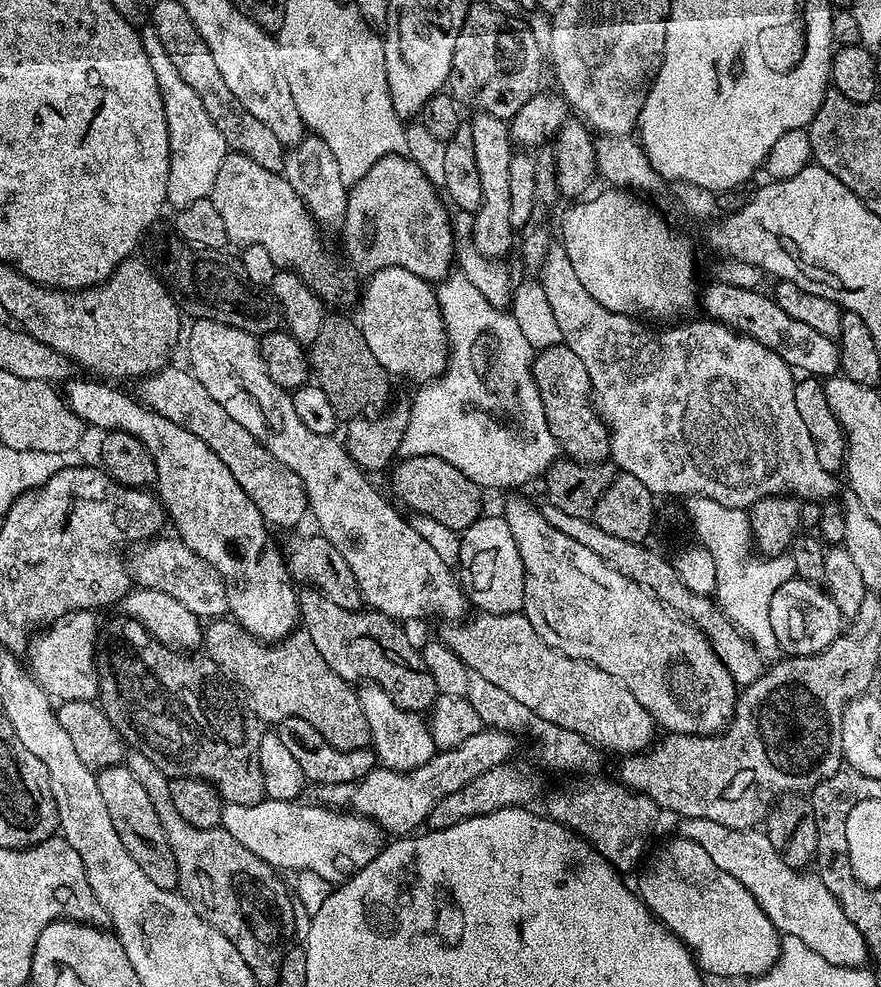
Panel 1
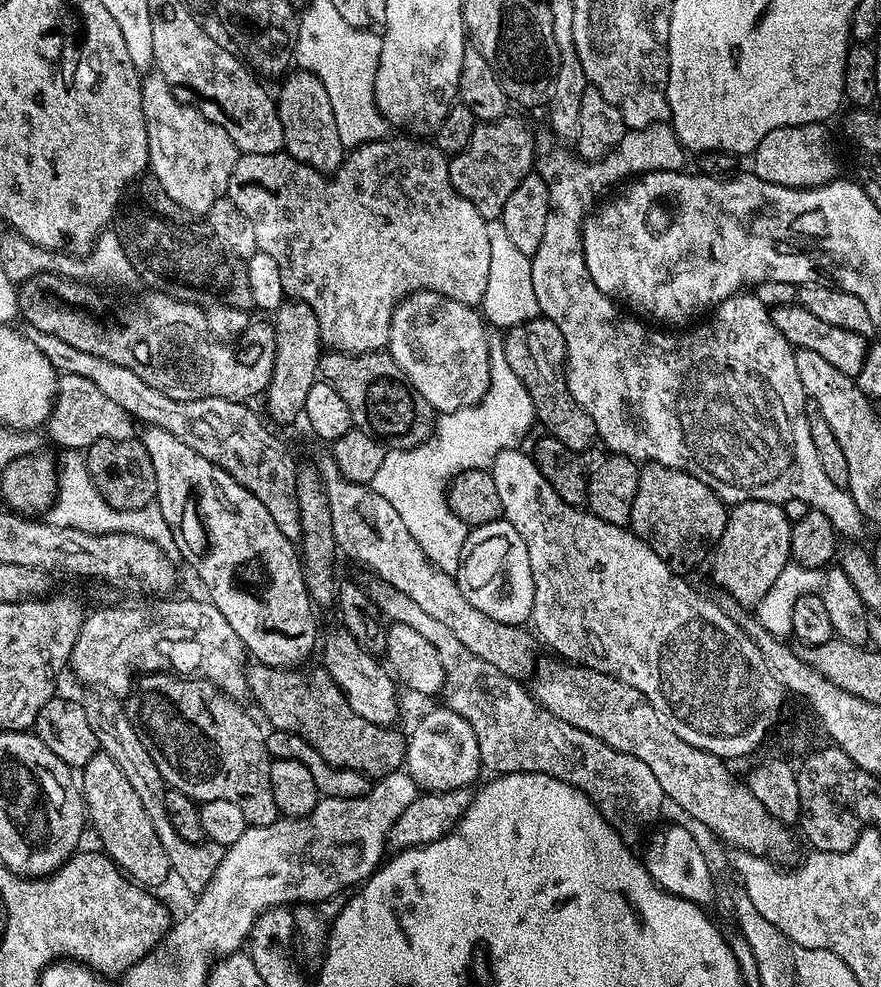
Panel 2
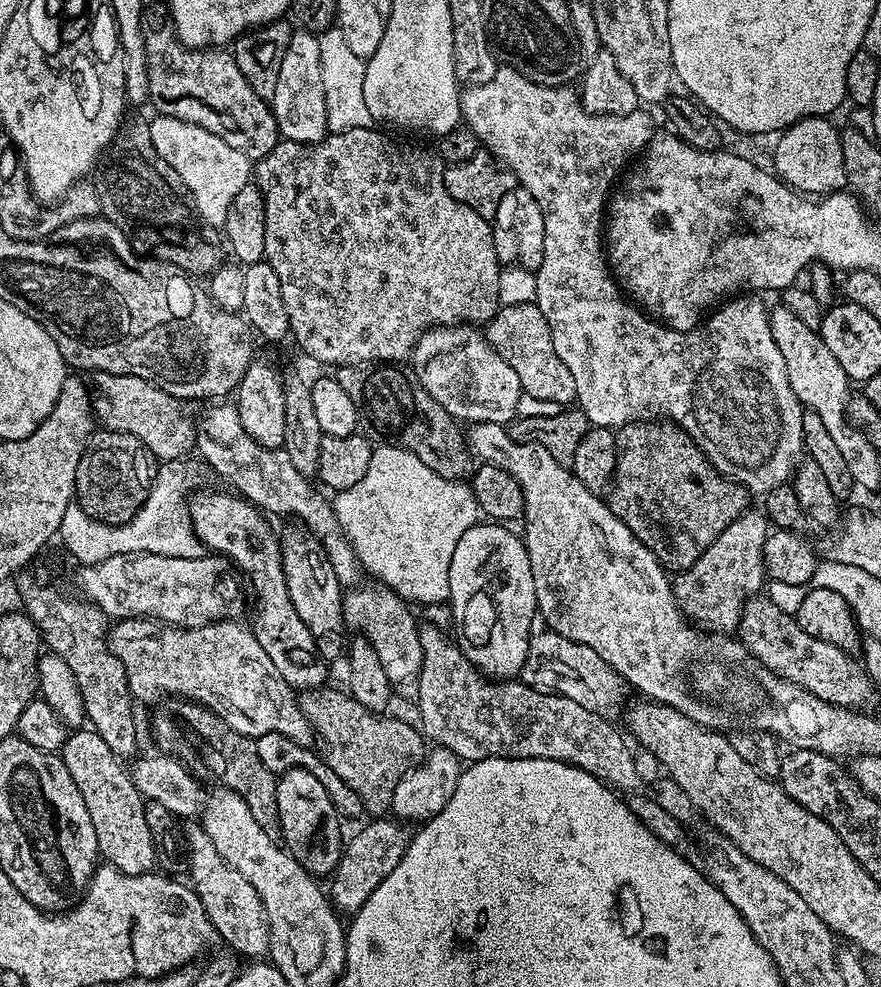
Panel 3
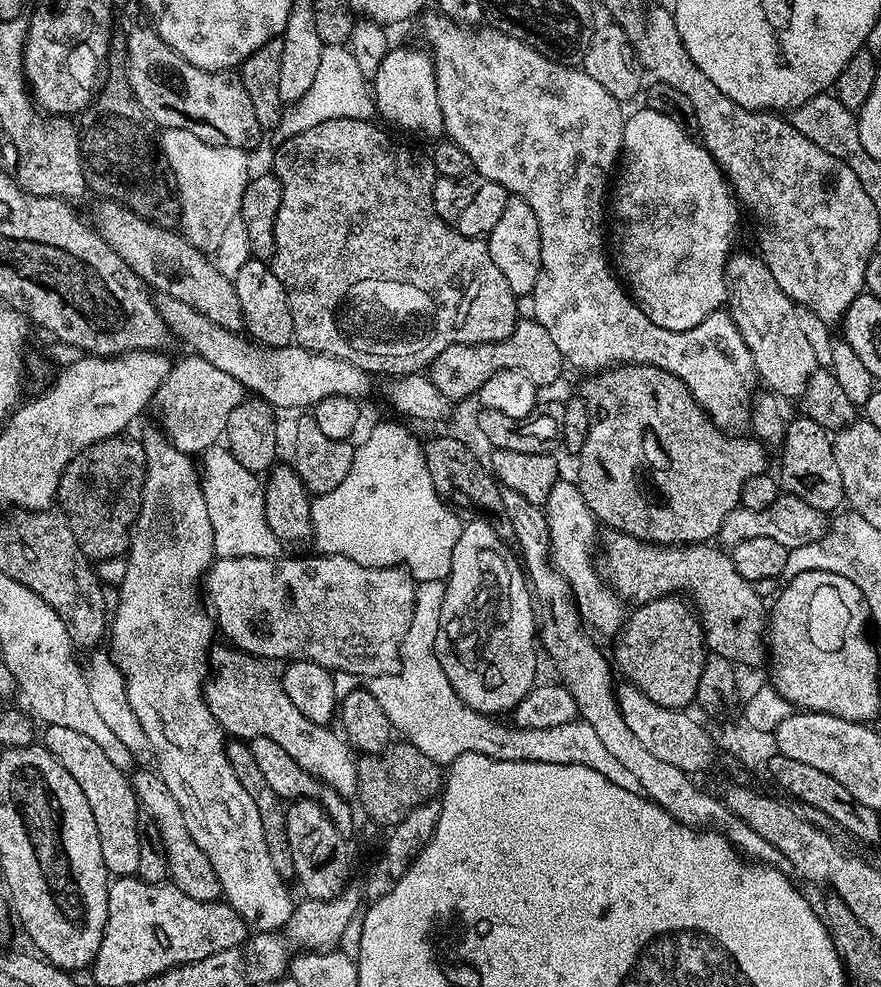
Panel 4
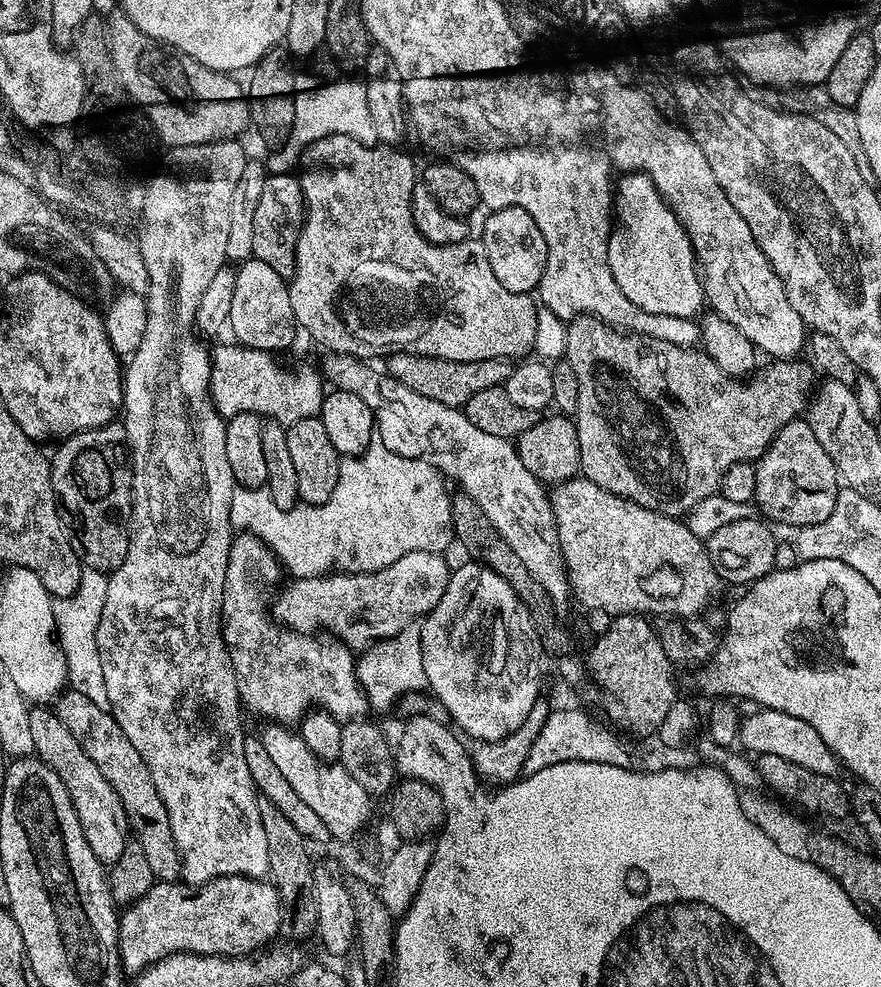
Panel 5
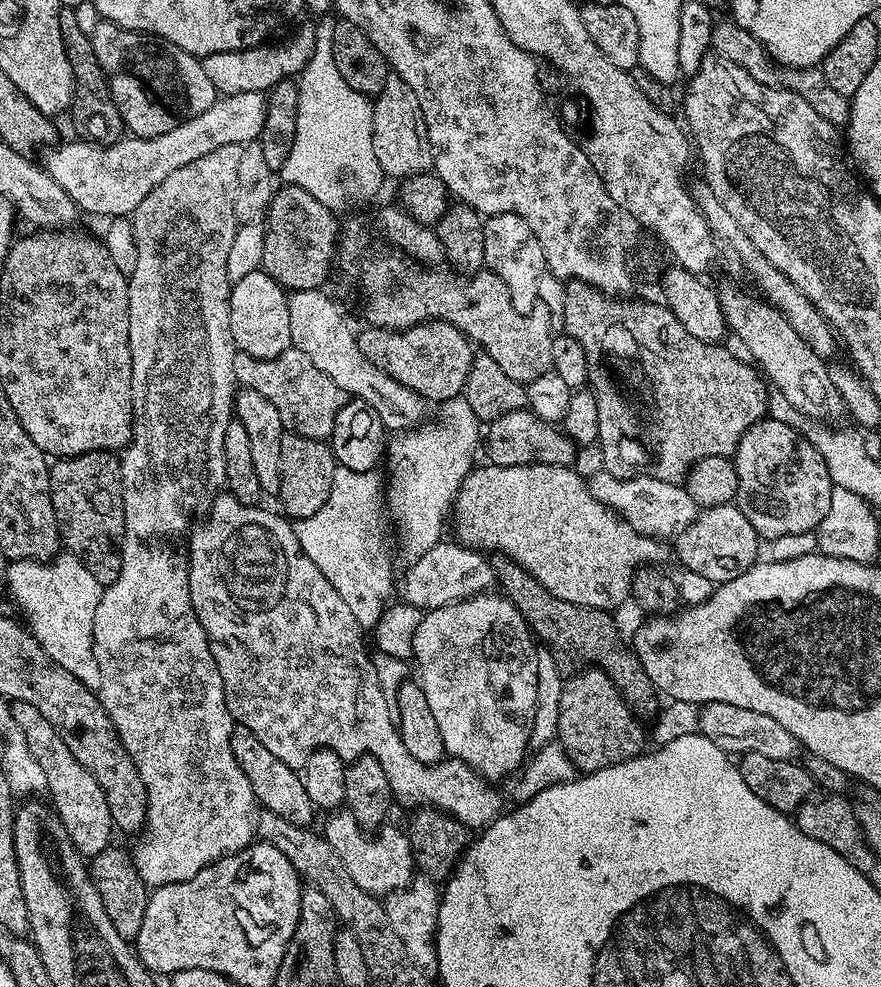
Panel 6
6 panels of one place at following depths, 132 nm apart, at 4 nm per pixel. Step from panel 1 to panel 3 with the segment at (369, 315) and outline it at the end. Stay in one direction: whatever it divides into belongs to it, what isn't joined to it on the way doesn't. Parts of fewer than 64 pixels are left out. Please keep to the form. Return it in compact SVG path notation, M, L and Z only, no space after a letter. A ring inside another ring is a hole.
M470 324L439 325L421 333L410 364L421 386L458 422L494 422L508 426L517 419L522 401L518 374L490 347L485 333Z

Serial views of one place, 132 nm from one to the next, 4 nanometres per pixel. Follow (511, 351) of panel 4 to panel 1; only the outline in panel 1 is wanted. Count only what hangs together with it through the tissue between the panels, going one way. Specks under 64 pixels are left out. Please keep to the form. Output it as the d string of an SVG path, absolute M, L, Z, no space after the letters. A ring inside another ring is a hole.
M561 342L541 348L533 355L532 373L542 398L542 410L554 434L559 451L580 464L603 464L612 454L612 434L594 403L590 374L582 366L582 358Z

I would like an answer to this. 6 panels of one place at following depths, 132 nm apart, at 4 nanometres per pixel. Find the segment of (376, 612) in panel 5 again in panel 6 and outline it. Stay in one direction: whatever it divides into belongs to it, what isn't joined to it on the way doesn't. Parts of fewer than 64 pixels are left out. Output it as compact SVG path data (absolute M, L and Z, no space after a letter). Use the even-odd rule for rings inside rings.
M458 542L451 543L436 544L429 552L415 559L413 564L416 565L404 578L403 599L409 605L421 610L441 608L447 604L456 604L459 600L479 596L497 587L492 563L485 553L474 548L465 548Z

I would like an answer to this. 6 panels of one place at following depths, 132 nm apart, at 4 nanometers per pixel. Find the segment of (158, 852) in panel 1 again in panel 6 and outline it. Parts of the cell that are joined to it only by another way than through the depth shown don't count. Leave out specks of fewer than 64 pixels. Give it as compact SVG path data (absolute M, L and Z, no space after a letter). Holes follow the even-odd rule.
M21 700L11 701L14 722L22 728L22 734L26 736L26 743L30 746L30 754L34 754L34 762L42 766L46 774L47 795L52 796L52 804L56 807L55 819L64 828L64 834L73 848L80 853L81 857L91 858L106 850L113 843L112 832L114 823L110 814L110 806L106 802L106 794L94 774L70 754L66 742L62 742L60 735L42 718L42 713L30 702Z

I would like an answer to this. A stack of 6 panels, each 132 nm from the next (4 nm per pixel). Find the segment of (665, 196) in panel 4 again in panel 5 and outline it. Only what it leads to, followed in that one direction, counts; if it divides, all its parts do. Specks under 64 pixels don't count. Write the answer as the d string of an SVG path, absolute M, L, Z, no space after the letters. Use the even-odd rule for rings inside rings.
M629 172L621 175L614 184L614 223L608 239L608 261L610 274L618 282L618 290L634 302L646 314L670 314L670 318L687 320L701 315L700 307L705 307L704 281L696 263L690 238L684 233L674 210L660 196L650 177L642 172Z

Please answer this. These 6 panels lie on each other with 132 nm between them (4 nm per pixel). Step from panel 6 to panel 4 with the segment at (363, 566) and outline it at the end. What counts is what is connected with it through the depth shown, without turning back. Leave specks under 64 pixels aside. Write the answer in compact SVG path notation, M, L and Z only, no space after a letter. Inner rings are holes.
M376 424L355 449L350 474L334 490L313 499L315 551L345 556L367 568L403 566L417 582L447 581L462 520L436 493L418 440L416 444L411 430L400 424ZM213 446L202 453L200 488L206 498L219 559L276 558L281 555L282 542L274 530L270 530L270 522L266 522L264 484L256 480L259 480L257 473L246 470L227 446Z

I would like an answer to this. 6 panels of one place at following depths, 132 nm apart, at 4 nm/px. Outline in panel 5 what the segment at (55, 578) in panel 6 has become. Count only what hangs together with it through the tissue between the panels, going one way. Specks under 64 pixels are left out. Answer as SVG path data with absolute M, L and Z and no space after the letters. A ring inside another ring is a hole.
M84 568L80 574L80 585L75 596L65 596L53 603L56 619L56 639L66 658L68 684L99 708L108 708L106 678L102 678L102 658L98 654L98 624L106 606L108 576L93 568Z

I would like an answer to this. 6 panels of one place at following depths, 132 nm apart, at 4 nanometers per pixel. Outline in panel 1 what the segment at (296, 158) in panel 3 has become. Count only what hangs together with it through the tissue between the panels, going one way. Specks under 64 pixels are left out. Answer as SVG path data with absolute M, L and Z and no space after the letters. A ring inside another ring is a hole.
M229 151L222 167L218 169L218 178L214 178L210 198L214 206L218 206L218 214L222 214L222 223L226 226L226 234L233 245L253 244L270 250L270 258L274 258L277 269L297 272L316 291L317 296L325 301L331 302L339 294L336 276L328 272L328 256L324 253L323 242L320 241L321 229L283 174L265 170L263 166L258 166L258 162L254 162L249 156L243 156L241 152ZM397 154L395 156L387 156L386 158L378 158L378 162L374 162L374 166L370 166L370 170L366 170L366 174L362 174L362 178L358 181L358 183L351 185L348 189L348 205L346 206L346 214L344 215L344 223L342 225L342 231L344 231L344 252L346 255L348 255L348 260L350 263L352 263L352 268L356 272L364 272L364 274L371 274L373 272L376 272L378 270L382 270L383 267L402 267L405 270L408 270L412 274L420 275L422 279L429 281L429 282L440 282L443 281L444 277L449 275L453 271L454 265L452 265L452 259L457 259L458 253L456 254L456 236L454 233L452 233L452 224L450 221L448 221L448 208L449 205L445 203L445 201L442 199L441 193L438 191L436 193L436 188L434 185L432 185L432 180L430 177L427 176L426 173L423 172L422 169L419 168L418 165L415 164L412 160L407 160L407 155L404 154Z

